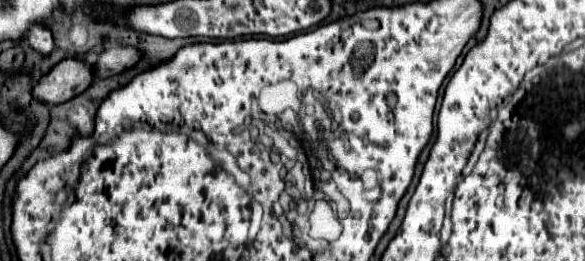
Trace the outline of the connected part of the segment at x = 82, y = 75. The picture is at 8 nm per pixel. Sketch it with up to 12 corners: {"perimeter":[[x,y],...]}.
{"perimeter":[[63,59],[33,87],[33,99],[59,105],[81,95],[91,65]]}

